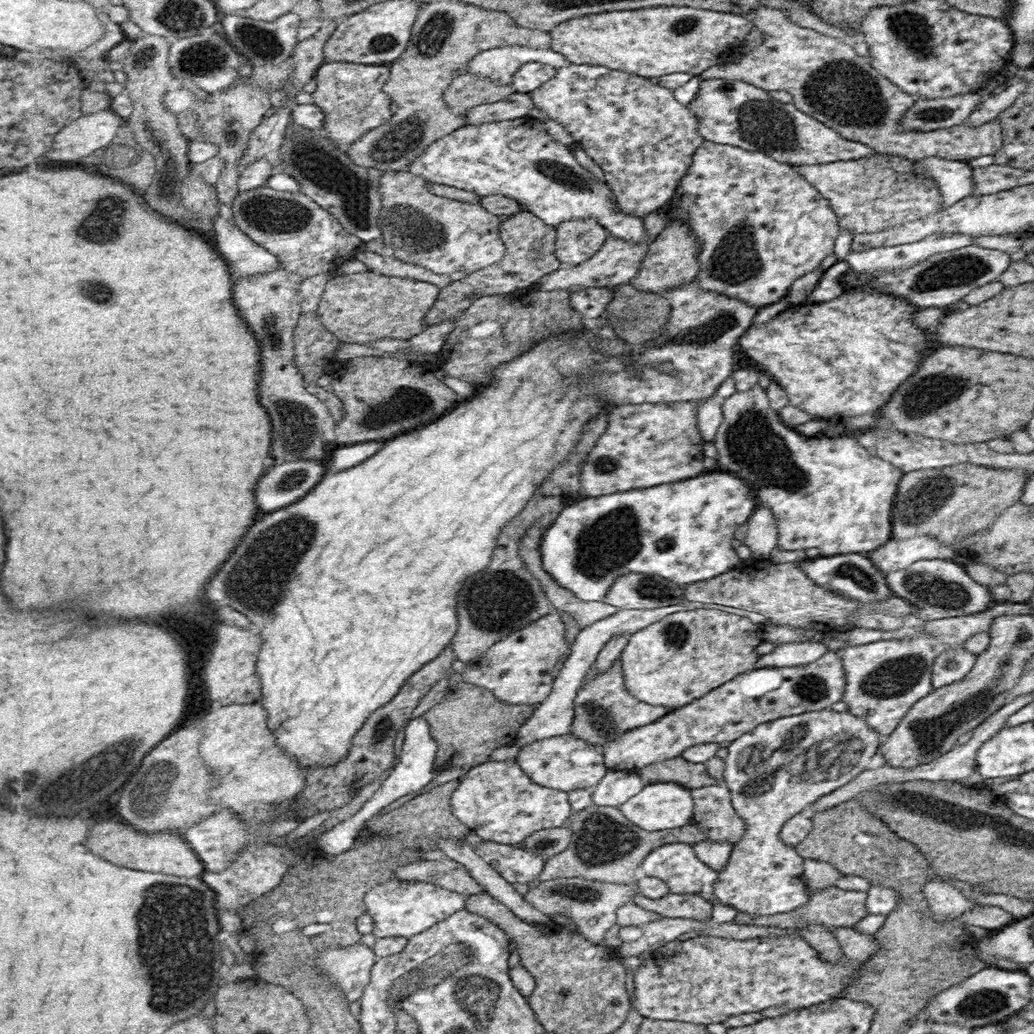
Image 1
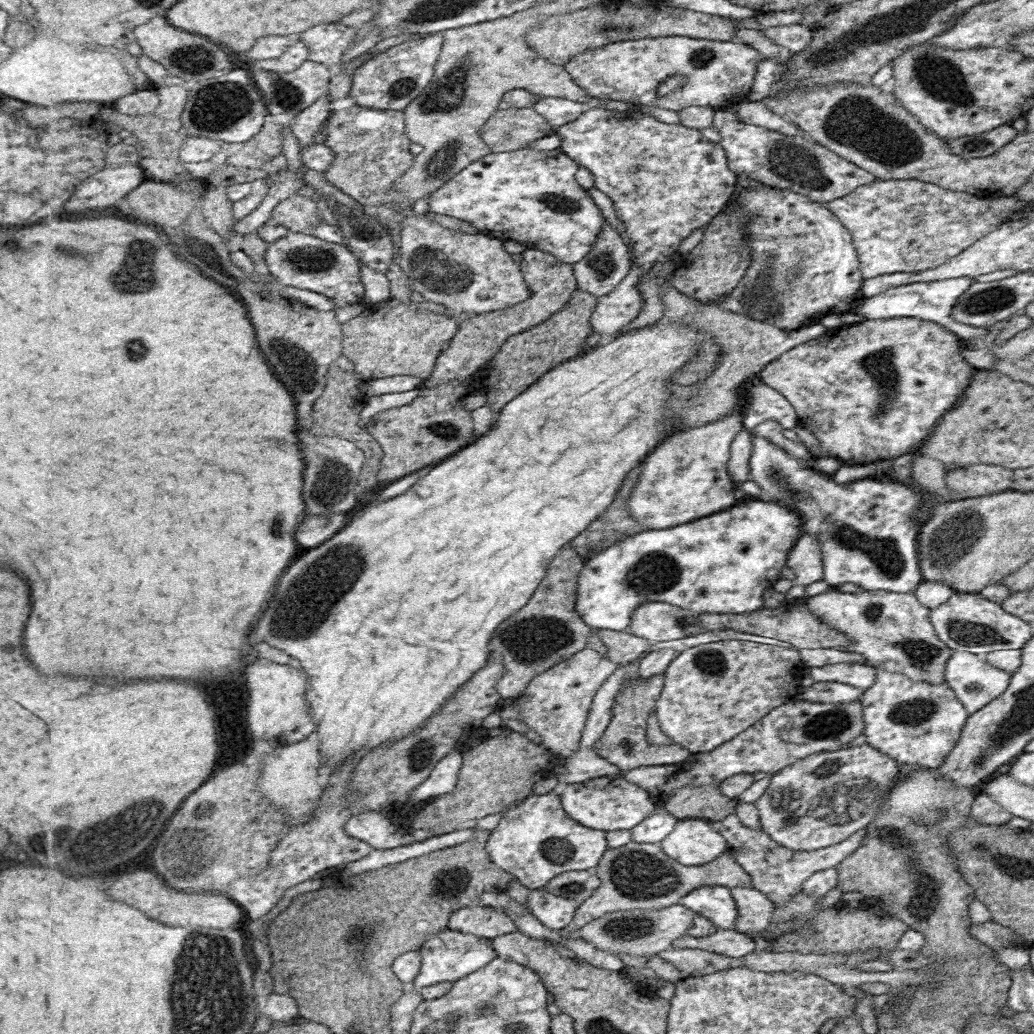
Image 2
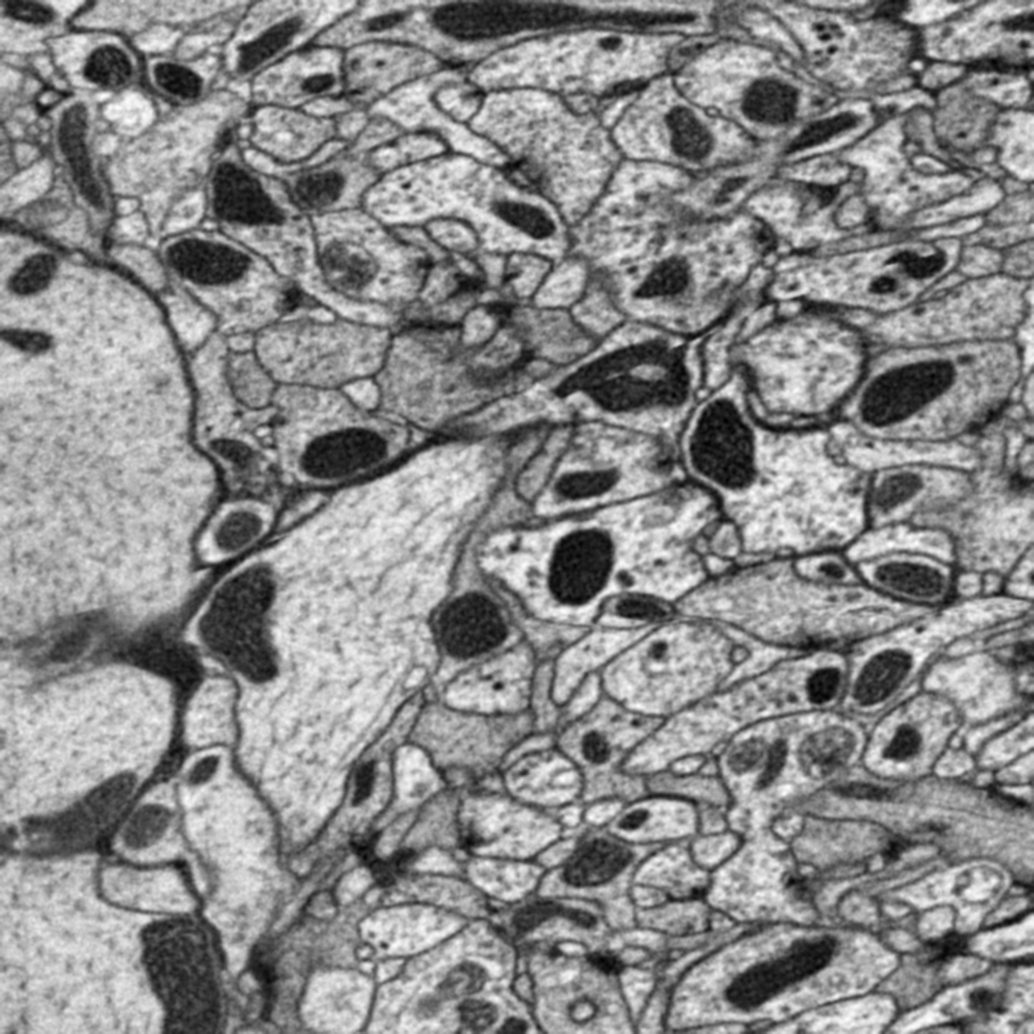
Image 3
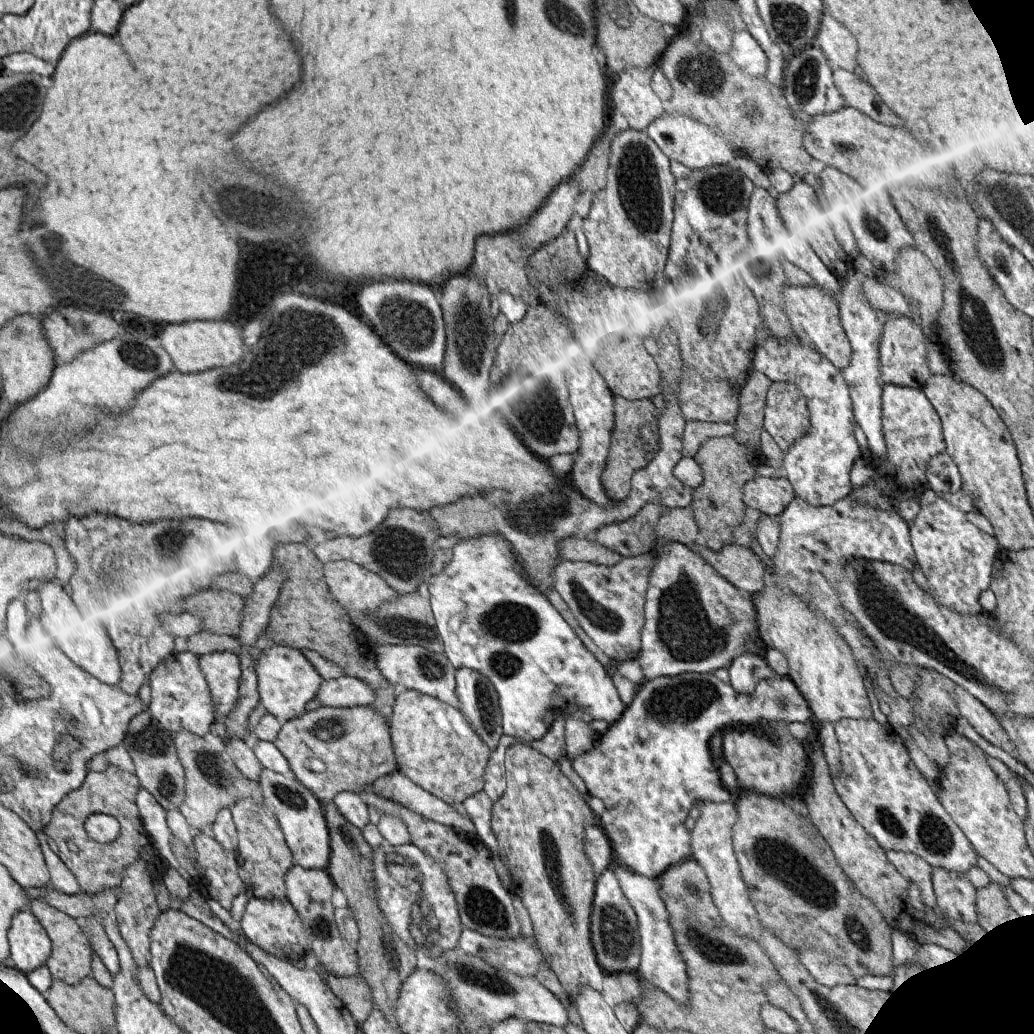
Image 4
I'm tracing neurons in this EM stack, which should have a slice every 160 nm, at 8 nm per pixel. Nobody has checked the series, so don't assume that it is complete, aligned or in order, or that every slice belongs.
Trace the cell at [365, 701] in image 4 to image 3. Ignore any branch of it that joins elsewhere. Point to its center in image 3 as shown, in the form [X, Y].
[584, 701]

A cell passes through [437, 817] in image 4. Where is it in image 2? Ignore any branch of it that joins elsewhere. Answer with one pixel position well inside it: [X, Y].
[830, 692]

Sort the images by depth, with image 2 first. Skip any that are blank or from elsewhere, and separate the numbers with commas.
2, 1, 3, 4

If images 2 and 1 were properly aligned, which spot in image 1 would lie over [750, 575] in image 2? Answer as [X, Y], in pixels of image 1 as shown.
[725, 540]

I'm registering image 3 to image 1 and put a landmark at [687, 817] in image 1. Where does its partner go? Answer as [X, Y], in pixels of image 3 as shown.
[687, 827]

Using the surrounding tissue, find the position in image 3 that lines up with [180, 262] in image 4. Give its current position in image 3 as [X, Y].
[108, 708]

